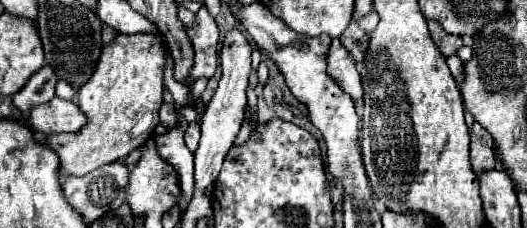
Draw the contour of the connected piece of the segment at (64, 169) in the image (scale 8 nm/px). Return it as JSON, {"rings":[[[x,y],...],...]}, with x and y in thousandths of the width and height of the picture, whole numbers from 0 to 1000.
{"rings":[[[222,145],[211,189],[195,206],[180,329],[150,390],[150,469],[165,504],[165,548],[146,583],[97,592],[85,627],[108,662],[116,697],[116,768],[165,768],[192,724],[241,689],[256,645],[271,636],[302,539],[302,469],[309,461],[309,311],[317,276],[317,206],[290,145]]]}

